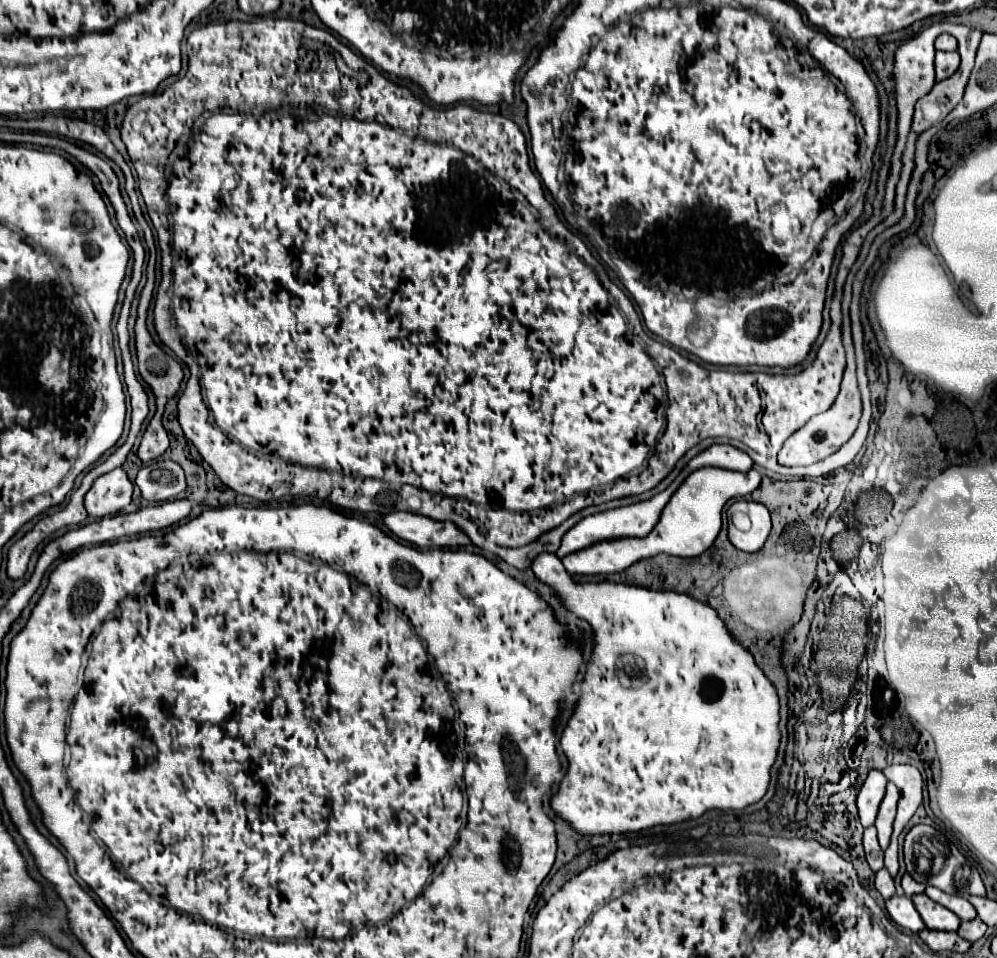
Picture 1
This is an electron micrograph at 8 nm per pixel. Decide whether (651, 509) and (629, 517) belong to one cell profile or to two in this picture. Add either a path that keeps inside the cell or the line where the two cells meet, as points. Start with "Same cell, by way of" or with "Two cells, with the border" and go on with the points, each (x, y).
Same cell, by way of (638, 512)

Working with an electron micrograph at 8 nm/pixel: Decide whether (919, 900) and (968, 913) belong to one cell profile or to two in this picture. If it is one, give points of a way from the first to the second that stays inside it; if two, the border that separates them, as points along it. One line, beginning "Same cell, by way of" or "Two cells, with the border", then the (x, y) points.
Two cells, with the border (925, 892), (925, 895), (928, 895), (935, 903), (952, 911), (962, 922)

